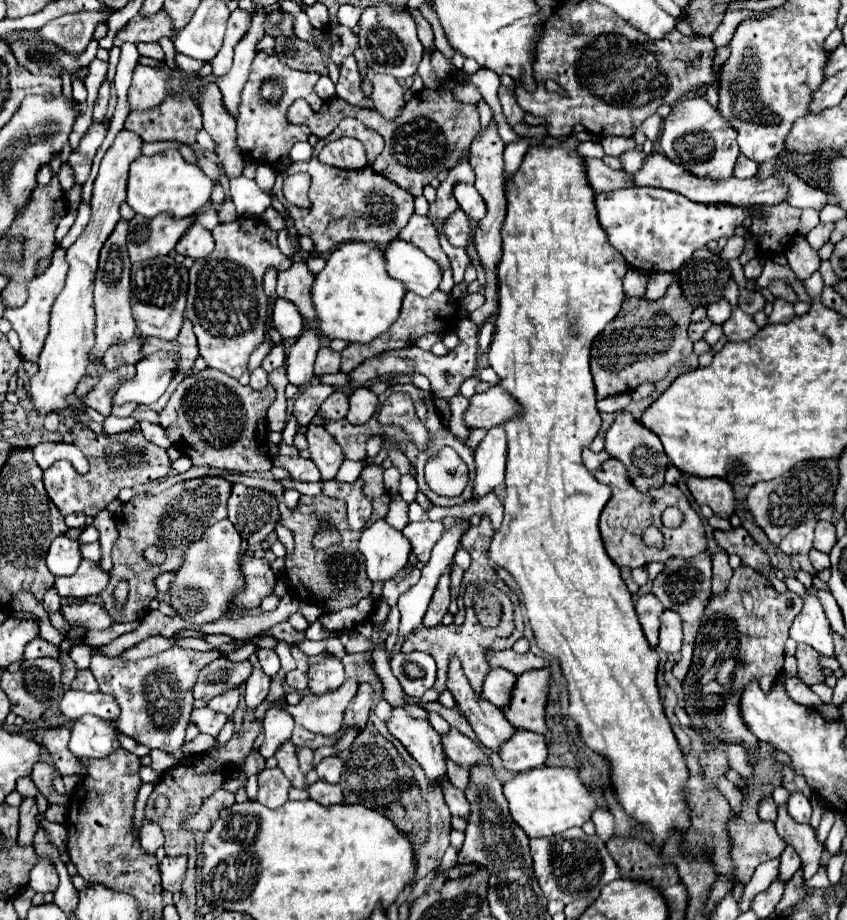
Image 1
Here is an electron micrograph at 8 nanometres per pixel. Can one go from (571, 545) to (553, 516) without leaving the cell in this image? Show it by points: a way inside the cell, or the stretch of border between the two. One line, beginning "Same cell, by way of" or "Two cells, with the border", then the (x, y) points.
Same cell, by way of (574, 535)

